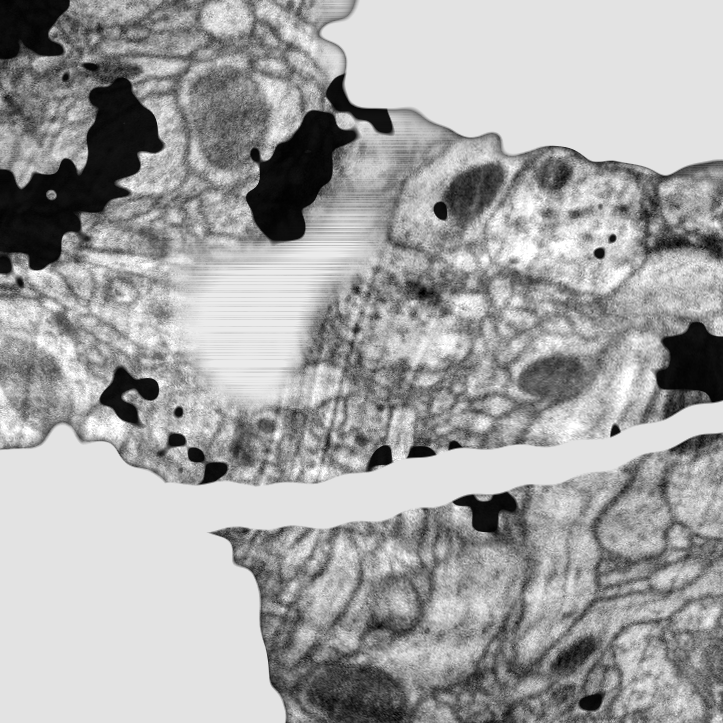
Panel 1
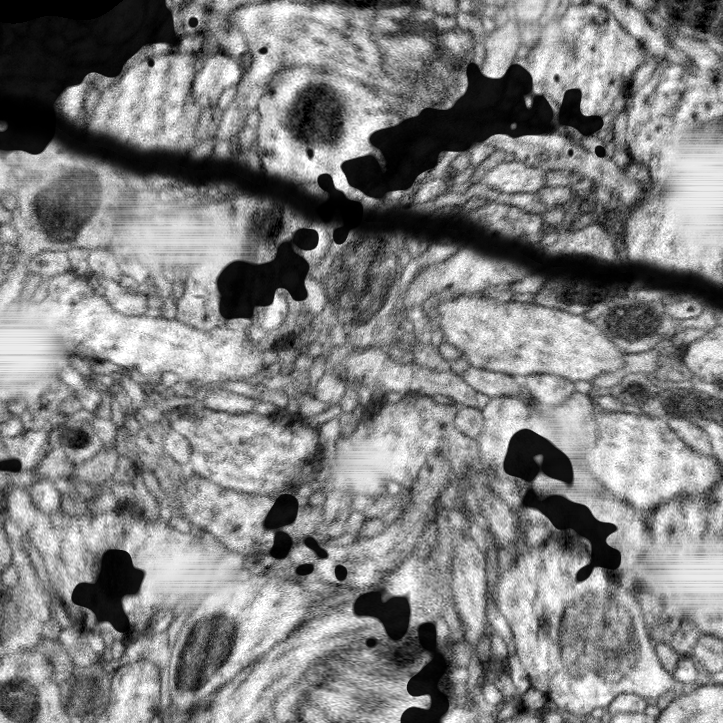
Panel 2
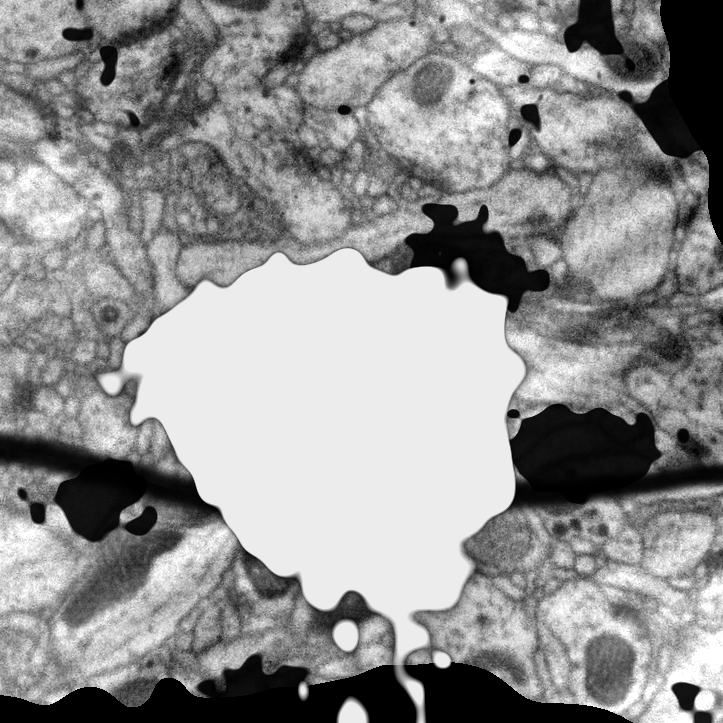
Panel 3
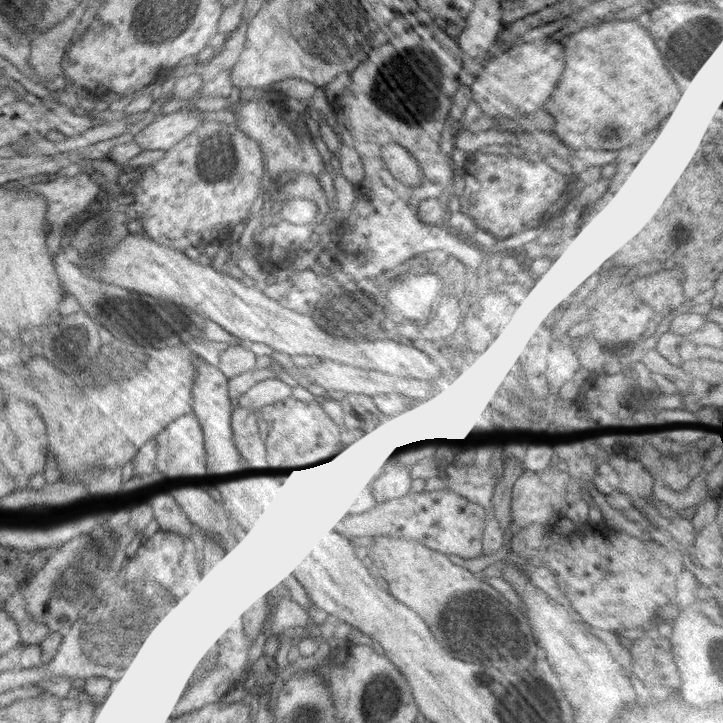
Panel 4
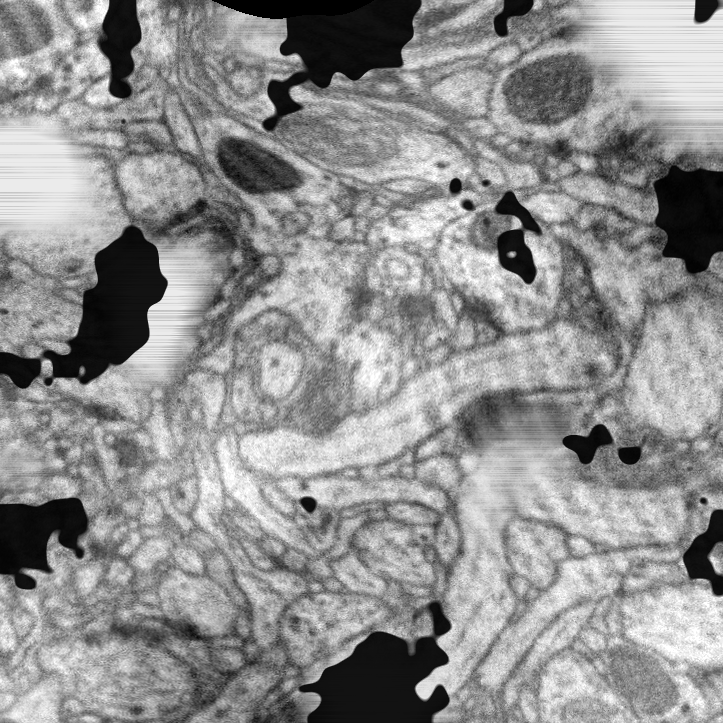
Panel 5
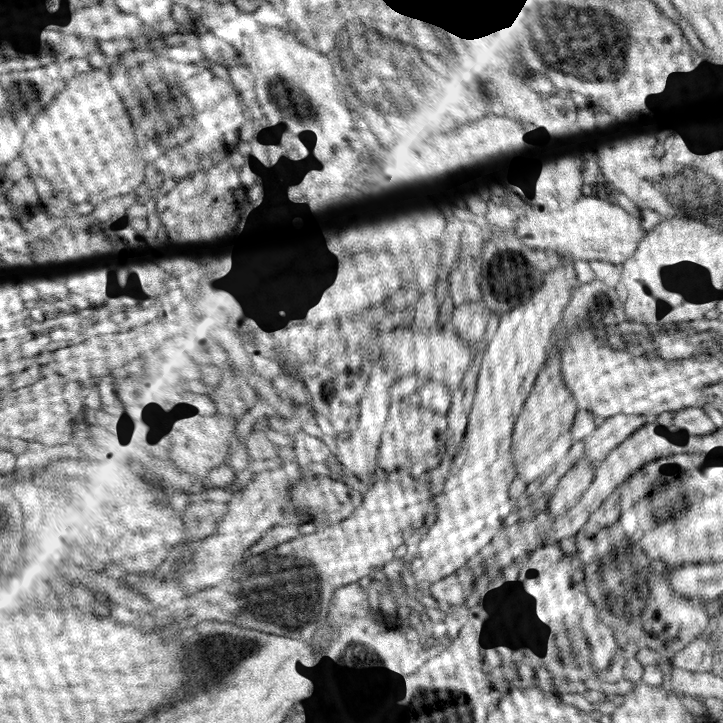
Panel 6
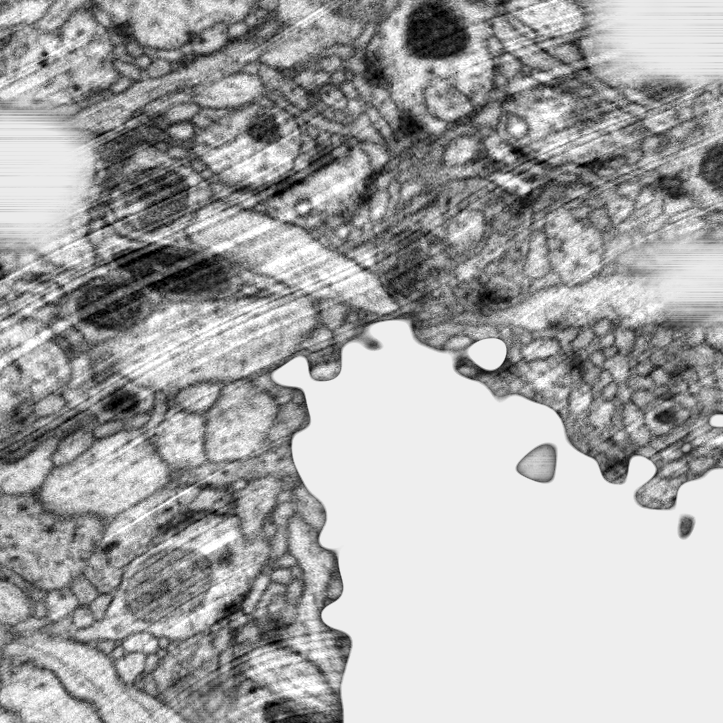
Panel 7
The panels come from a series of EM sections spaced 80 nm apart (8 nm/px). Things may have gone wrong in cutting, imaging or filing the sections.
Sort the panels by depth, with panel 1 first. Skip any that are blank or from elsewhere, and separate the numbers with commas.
1, 6, 3, 5, 4, 7, 2

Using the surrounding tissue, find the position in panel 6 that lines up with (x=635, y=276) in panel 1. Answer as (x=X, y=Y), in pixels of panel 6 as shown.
(x=567, y=211)

